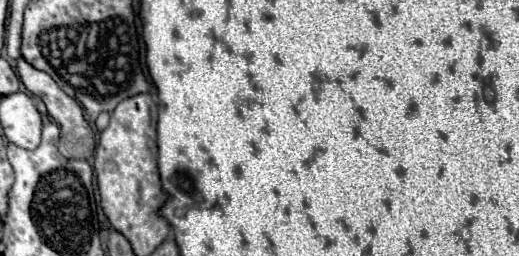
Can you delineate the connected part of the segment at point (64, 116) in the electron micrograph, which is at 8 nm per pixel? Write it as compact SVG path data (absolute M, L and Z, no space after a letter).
M18 59L18 75L20 75L22 83L26 85L26 89L28 89L32 95L38 95L38 97L44 101L44 105L46 105L50 117L54 117L54 121L60 125L60 153L62 153L64 157L68 157L68 159L88 159L88 157L92 157L92 155L94 155L94 147L96 147L96 139L94 139L92 127L88 125L88 121L86 121L84 115L82 115L82 107L78 105L78 101L72 99L72 97L68 97L68 95L56 85L56 81L54 81L48 73L34 69L34 67L32 67L30 63L26 63L24 59Z

